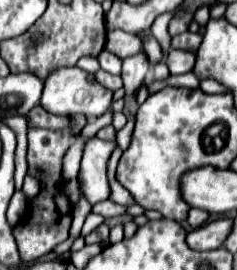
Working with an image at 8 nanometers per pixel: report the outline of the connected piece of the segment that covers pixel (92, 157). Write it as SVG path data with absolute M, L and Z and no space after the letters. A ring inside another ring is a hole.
M97 136L85 144L79 174L85 184L85 196L91 204L97 204L111 196L109 178L107 178L107 162L113 150L115 150L115 142L99 140Z

